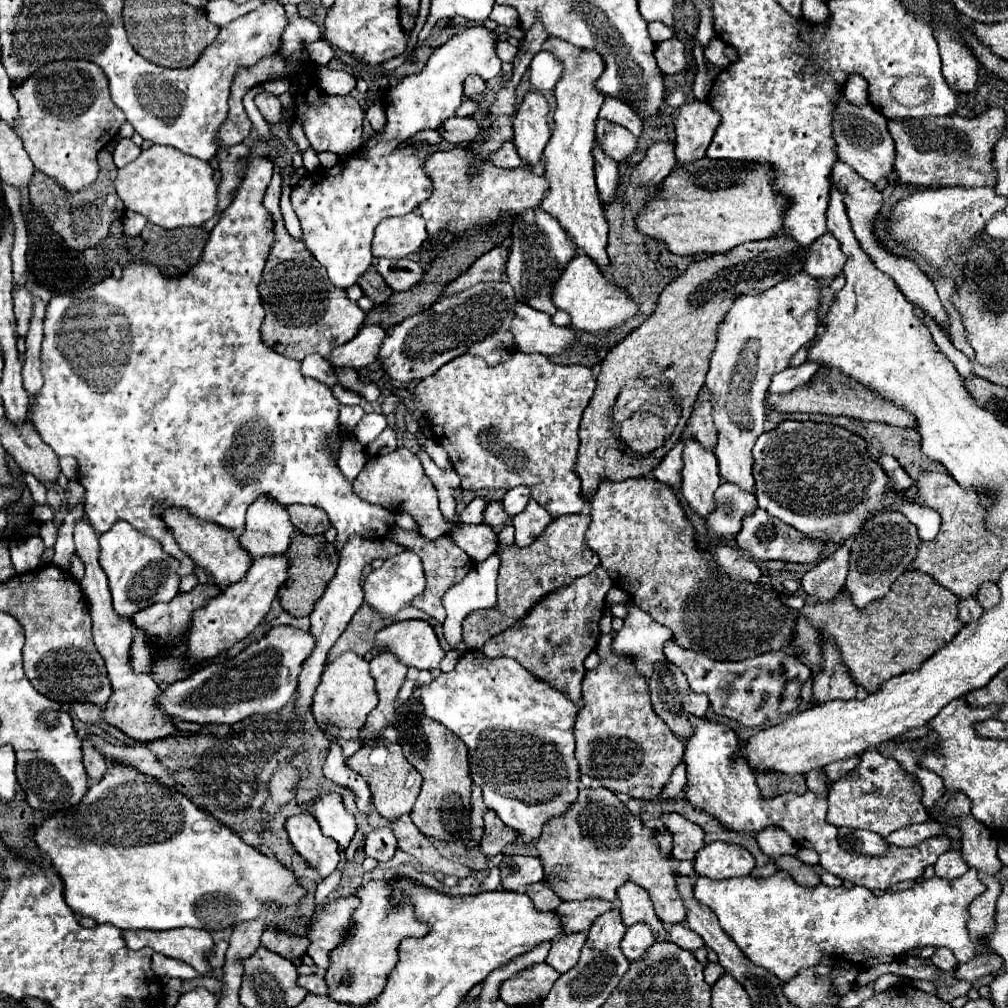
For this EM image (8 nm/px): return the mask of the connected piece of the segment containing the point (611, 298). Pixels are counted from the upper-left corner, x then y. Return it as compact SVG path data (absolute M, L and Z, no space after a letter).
M576 253L572 261L568 261L558 281L554 283L552 303L570 315L570 321L576 329L590 331L590 333L606 333L610 329L616 329L624 325L628 319L632 319L638 311L636 303L624 293L624 289L618 289L616 285L612 285L600 273L596 263L592 263L590 257L582 253Z

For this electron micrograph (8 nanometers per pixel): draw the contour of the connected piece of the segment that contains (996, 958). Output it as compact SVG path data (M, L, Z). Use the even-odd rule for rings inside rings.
M992 953L992 955L974 957L974 959L970 959L968 963L958 965L954 975L958 977L958 981L968 981L968 983L972 983L974 979L978 979L978 977L982 977L982 975L990 975L990 973L1000 971L1000 967L1002 967L1000 955Z

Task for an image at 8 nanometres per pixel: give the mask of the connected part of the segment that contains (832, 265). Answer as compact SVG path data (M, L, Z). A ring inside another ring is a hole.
M824 233L808 247L808 261L804 265L806 273L816 279L832 279L842 273L846 257L840 243L832 233Z

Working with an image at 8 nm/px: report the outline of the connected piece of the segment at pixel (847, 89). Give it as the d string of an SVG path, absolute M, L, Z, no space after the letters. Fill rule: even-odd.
M850 75L846 85L844 85L844 97L848 99L848 103L852 105L868 105L868 85L864 81L864 77L860 75Z

